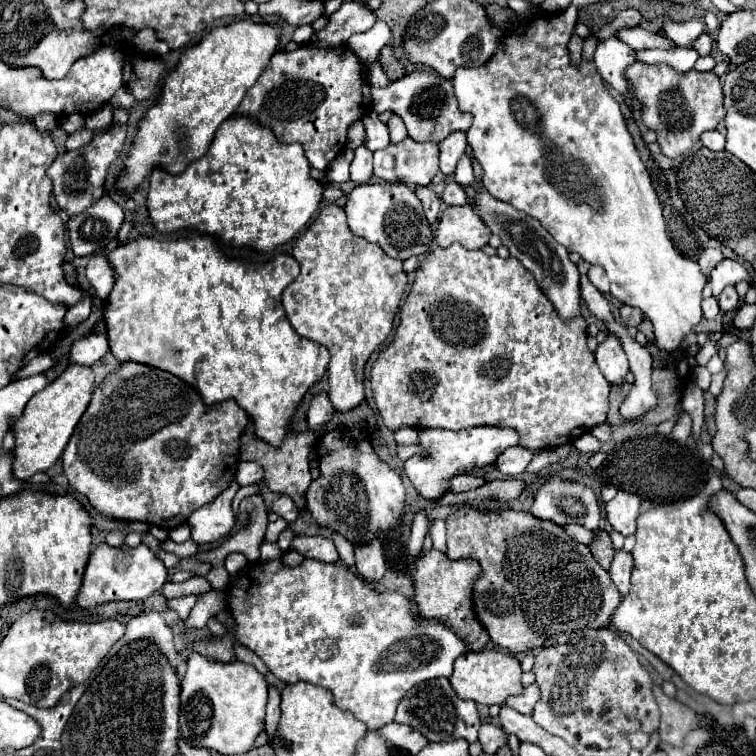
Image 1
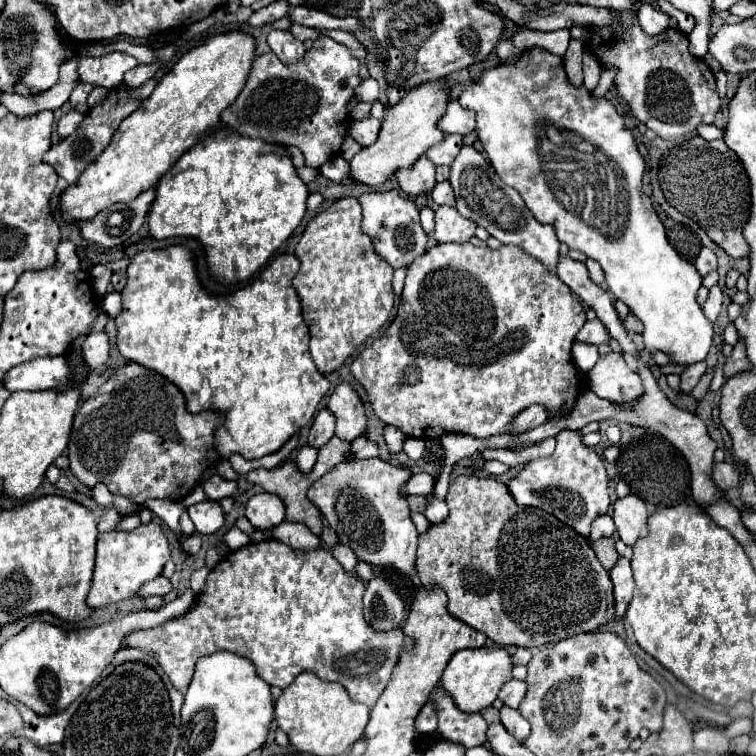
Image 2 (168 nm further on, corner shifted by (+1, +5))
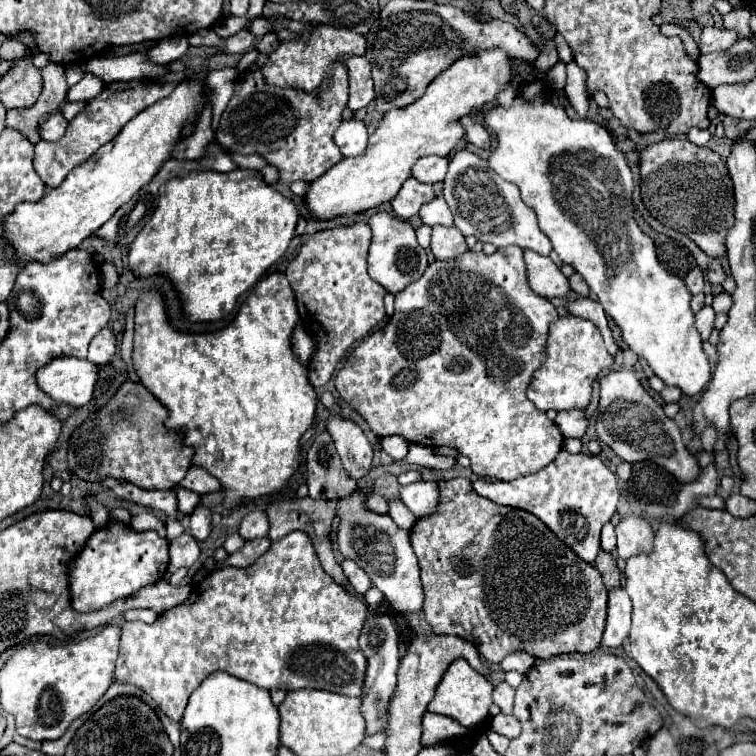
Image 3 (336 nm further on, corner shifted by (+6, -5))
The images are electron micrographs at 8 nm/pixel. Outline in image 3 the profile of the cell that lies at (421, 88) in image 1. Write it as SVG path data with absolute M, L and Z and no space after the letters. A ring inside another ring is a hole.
M462 118L462 124L466 126L466 138L468 138L468 142L472 142L472 144L476 144L480 148L492 146L492 134L482 124L474 124L468 118Z

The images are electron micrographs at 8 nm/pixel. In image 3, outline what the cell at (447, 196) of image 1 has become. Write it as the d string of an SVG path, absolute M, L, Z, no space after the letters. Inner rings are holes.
M438 196L432 202L428 202L426 206L422 206L420 218L422 218L422 224L426 224L426 226L436 226L436 224L452 226L452 214L442 196Z

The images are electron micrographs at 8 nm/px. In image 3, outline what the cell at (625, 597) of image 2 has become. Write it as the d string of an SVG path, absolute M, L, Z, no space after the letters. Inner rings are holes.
M624 588L612 590L608 594L608 620L606 620L606 630L602 638L602 646L618 648L630 634L630 598Z

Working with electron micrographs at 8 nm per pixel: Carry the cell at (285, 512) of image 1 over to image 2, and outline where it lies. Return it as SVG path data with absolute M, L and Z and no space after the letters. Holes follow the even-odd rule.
M255 494L247 504L245 516L257 530L273 528L285 520L285 504L277 494Z

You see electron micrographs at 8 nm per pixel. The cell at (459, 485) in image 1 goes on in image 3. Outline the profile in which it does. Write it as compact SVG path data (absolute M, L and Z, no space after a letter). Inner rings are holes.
M370 496L370 498L366 500L366 508L372 510L372 512L376 512L376 514L386 514L386 510L388 510L388 500L382 498L382 496Z

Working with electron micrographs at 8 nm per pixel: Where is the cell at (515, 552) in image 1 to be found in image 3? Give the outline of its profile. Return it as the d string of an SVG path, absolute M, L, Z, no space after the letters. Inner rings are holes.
M466 478L438 482L438 492L436 510L418 518L410 530L426 594L424 616L434 634L460 636L472 642L480 656L496 664L518 650L546 660L570 652L588 654L600 646L606 626L608 590L594 566L582 562L534 514L478 496Z

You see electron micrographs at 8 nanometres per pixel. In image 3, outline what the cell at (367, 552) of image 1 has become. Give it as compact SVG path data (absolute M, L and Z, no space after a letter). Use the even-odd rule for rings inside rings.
M368 614L366 626L362 628L360 634L360 650L364 652L368 666L366 666L366 678L362 686L362 706L360 712L366 720L366 736L378 734L386 728L388 720L388 704L396 692L396 670L400 662L398 654L398 634L394 628L394 622L386 614Z

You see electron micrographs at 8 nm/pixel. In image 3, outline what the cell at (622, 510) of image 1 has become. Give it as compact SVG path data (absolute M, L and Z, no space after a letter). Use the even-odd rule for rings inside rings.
M624 516L616 526L618 546L616 552L620 558L628 560L636 554L650 554L654 542L654 530L642 516Z

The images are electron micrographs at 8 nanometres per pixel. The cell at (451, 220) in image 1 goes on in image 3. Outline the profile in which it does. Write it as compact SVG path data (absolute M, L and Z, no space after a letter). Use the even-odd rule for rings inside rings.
M434 226L432 228L432 254L436 260L452 260L468 250L462 232L454 226Z

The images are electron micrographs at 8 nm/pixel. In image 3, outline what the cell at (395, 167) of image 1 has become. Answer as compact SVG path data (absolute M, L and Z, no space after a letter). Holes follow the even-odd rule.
M408 178L390 204L392 204L392 210L394 210L396 218L408 220L408 218L416 216L420 206L430 202L432 198L434 198L432 186L426 186L426 184L418 182L418 180L414 180L414 178Z

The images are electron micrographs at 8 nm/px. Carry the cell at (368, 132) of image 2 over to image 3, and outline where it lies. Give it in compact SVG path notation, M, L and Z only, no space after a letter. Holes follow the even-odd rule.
M360 120L342 122L334 132L334 142L344 156L358 156L360 152L364 152L368 144L368 132L364 122Z

